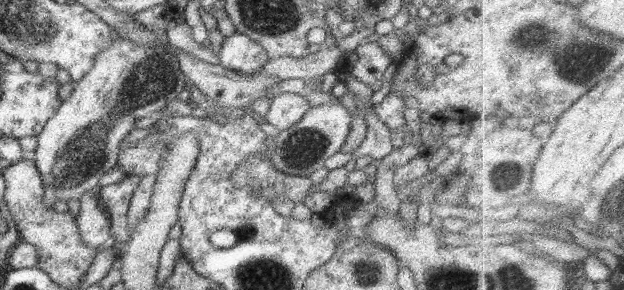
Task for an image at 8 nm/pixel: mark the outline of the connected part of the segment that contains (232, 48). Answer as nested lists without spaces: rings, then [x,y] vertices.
[[[238,32],[224,37],[218,57],[222,67],[241,74],[258,73],[270,60],[259,43]]]

